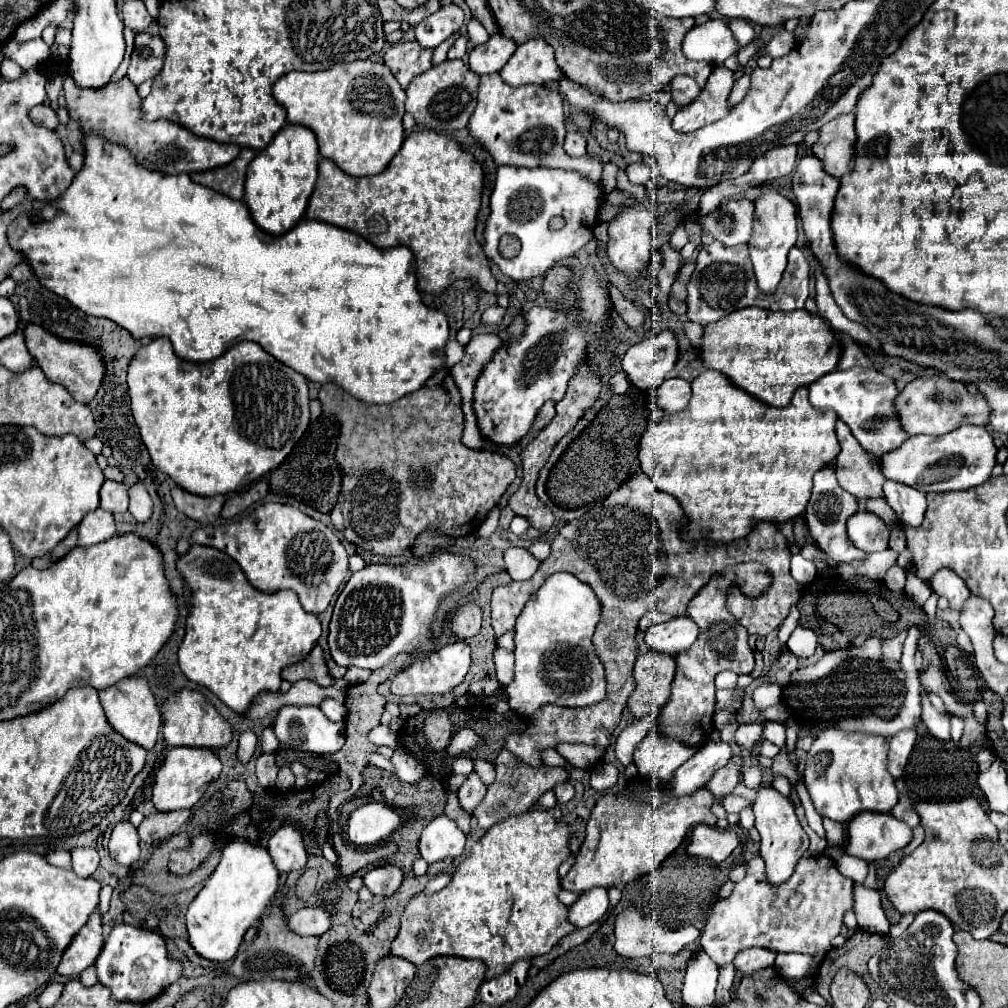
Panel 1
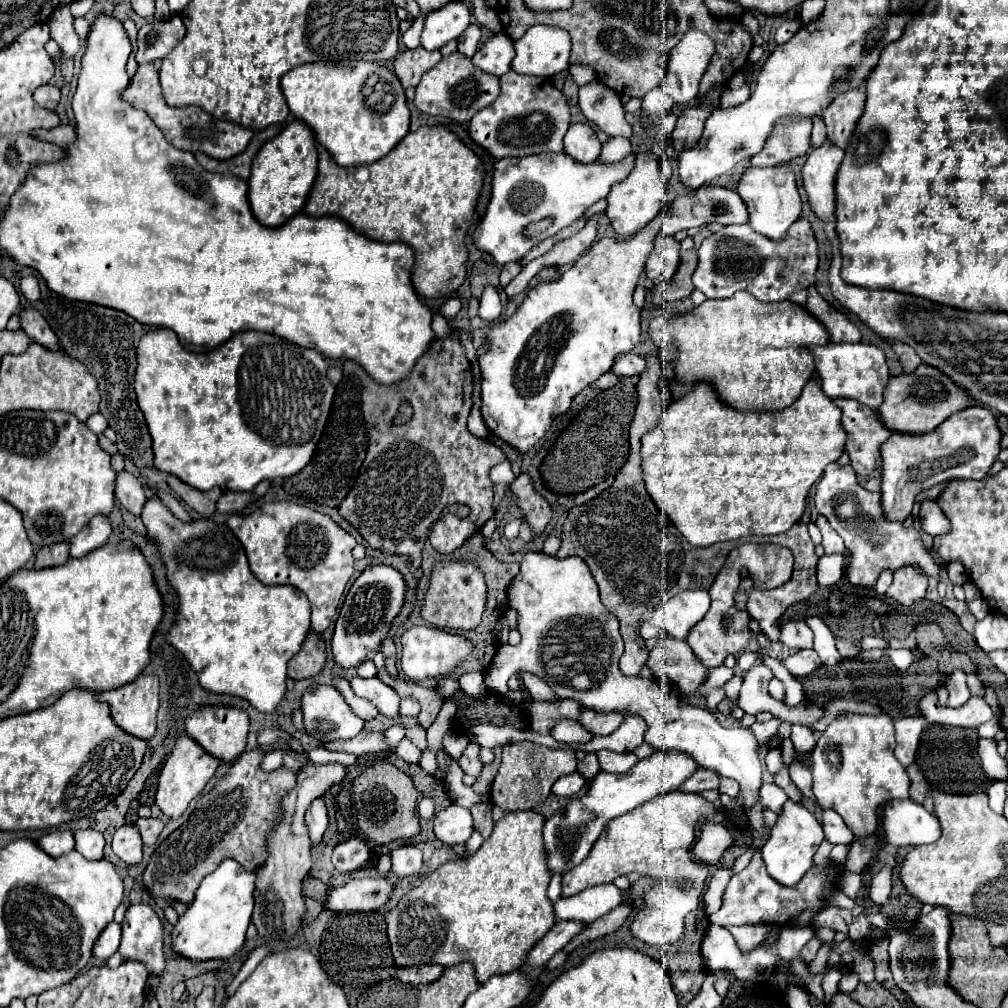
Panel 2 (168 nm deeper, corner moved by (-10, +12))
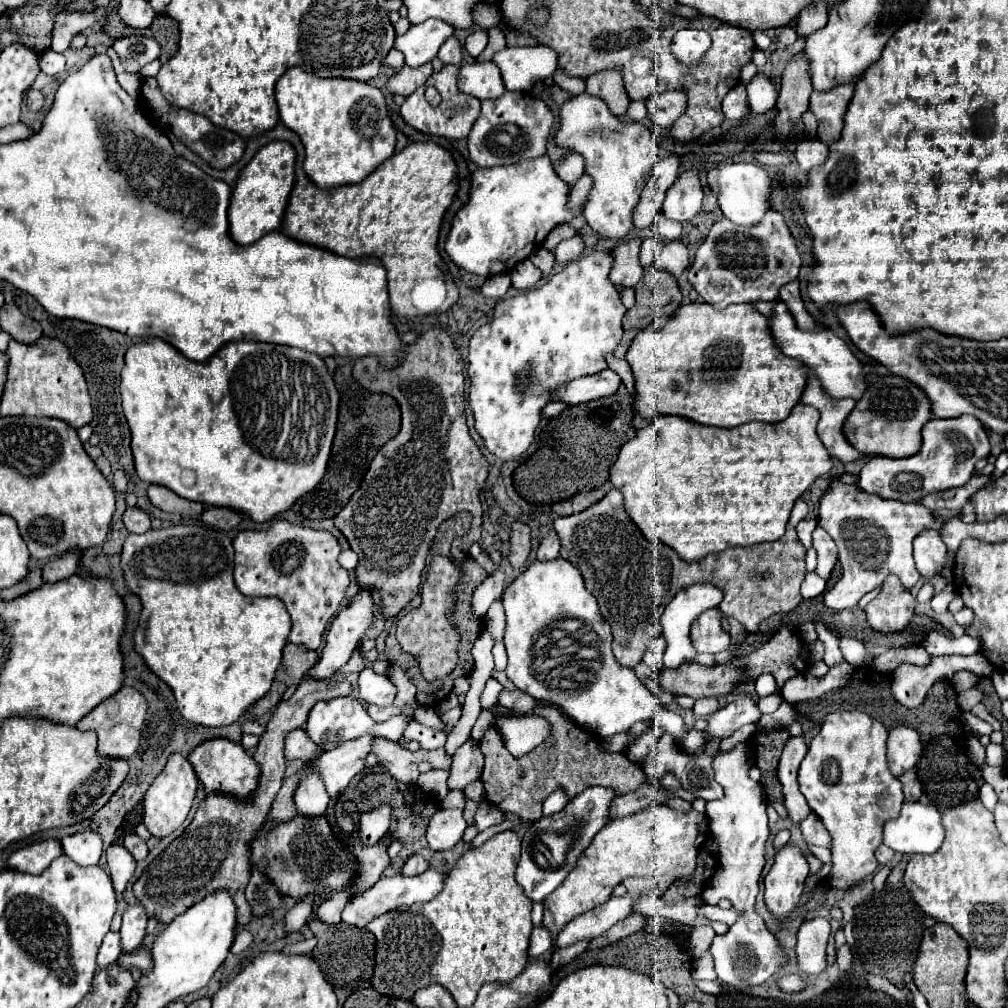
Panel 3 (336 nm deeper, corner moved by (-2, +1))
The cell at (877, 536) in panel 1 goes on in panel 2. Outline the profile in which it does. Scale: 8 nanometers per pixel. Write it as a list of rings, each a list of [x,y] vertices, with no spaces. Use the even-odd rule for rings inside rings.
[[[968,406],[960,412],[954,412],[944,420],[936,430],[928,434],[900,434],[892,432],[892,436],[880,446],[880,456],[882,456],[882,504],[888,520],[906,520],[912,512],[914,498],[920,490],[926,490],[934,484],[940,484],[944,480],[952,478],[970,478],[970,480],[982,480],[990,466],[996,462],[996,456],[1000,452],[1000,428],[996,424],[994,414],[984,408],[984,406]]]

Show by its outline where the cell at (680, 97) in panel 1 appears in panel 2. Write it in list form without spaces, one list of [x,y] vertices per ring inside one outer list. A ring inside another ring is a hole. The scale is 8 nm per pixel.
[[[690,28],[684,38],[672,48],[670,66],[662,82],[662,90],[676,104],[688,104],[696,98],[700,78],[706,72],[714,50],[714,40],[706,32],[696,28]]]

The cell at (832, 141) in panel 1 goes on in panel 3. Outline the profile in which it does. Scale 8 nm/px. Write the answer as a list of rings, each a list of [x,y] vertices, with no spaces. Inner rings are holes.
[[[840,85],[828,93],[818,93],[818,91],[812,93],[810,111],[818,119],[818,139],[822,143],[830,145],[840,137],[844,115],[846,115],[852,95],[854,95],[852,85]]]

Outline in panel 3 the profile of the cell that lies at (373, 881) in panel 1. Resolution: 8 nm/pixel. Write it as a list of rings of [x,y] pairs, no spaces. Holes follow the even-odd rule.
[[[412,855],[406,859],[406,863],[402,867],[402,875],[414,877],[414,875],[422,875],[426,869],[428,869],[428,861],[422,855]]]

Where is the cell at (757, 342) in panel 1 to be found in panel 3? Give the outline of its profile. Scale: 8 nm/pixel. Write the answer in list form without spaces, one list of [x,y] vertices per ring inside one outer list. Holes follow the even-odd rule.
[[[686,303],[666,321],[664,327],[656,329],[648,325],[642,329],[634,337],[626,361],[636,375],[636,413],[642,417],[684,415],[696,423],[714,427],[738,427],[752,421],[776,423],[786,419],[804,393],[809,371],[806,365],[780,351],[774,343],[768,317],[746,303],[728,305],[724,309],[714,309],[708,303]],[[708,363],[722,363],[726,377],[708,381]]]

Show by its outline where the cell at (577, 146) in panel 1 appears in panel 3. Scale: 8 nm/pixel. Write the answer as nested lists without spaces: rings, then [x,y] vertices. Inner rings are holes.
[[[568,153],[566,157],[554,161],[554,171],[568,185],[574,185],[586,173],[584,171],[584,159],[580,159],[580,155],[576,155],[576,153]]]

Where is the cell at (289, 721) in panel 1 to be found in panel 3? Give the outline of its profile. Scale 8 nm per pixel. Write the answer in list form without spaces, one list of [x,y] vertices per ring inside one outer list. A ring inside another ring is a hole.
[[[352,697],[320,701],[312,707],[304,731],[322,749],[338,747],[360,735],[376,735],[376,723],[366,715],[364,705]]]

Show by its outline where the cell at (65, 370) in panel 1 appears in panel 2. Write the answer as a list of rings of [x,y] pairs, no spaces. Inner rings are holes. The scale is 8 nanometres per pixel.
[[[22,308],[18,310],[18,316],[20,316],[20,324],[22,324],[22,330],[28,334],[30,340],[46,346],[46,348],[52,348],[52,350],[58,350],[58,340],[54,336],[54,332],[50,330],[48,322],[44,320],[44,316],[34,310],[34,308]]]

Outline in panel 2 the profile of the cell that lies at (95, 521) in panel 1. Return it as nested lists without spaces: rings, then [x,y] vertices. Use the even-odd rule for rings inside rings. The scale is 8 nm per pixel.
[[[94,516],[76,536],[70,538],[70,556],[82,558],[88,552],[106,544],[112,532],[112,524],[106,516]]]

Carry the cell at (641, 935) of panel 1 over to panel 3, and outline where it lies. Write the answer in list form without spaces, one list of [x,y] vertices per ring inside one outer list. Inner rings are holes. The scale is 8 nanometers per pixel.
[[[652,805],[632,817],[612,819],[580,855],[576,869],[548,899],[544,899],[544,927],[556,933],[576,915],[608,901],[614,885],[626,877],[690,877],[698,867],[698,853],[708,839],[708,819],[698,811],[676,811],[668,805]]]

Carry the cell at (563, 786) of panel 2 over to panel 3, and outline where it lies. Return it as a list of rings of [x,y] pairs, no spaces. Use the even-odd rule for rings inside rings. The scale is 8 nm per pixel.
[[[556,789],[546,801],[544,801],[544,815],[552,815],[558,813],[566,807],[568,803],[568,793],[564,789]]]

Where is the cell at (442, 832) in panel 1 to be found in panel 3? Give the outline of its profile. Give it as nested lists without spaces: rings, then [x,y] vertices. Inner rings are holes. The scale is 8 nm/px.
[[[440,809],[432,815],[426,839],[432,851],[448,851],[452,849],[466,829],[466,821],[462,817],[462,809]]]

